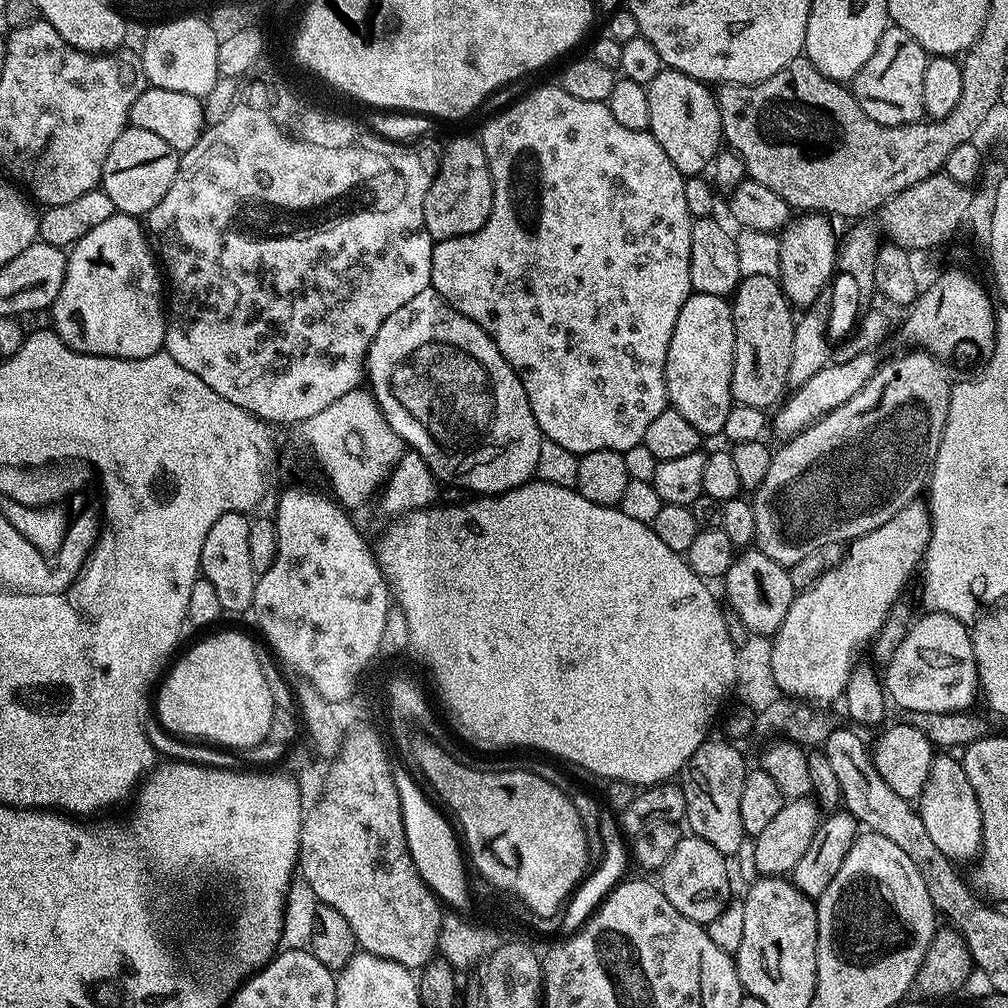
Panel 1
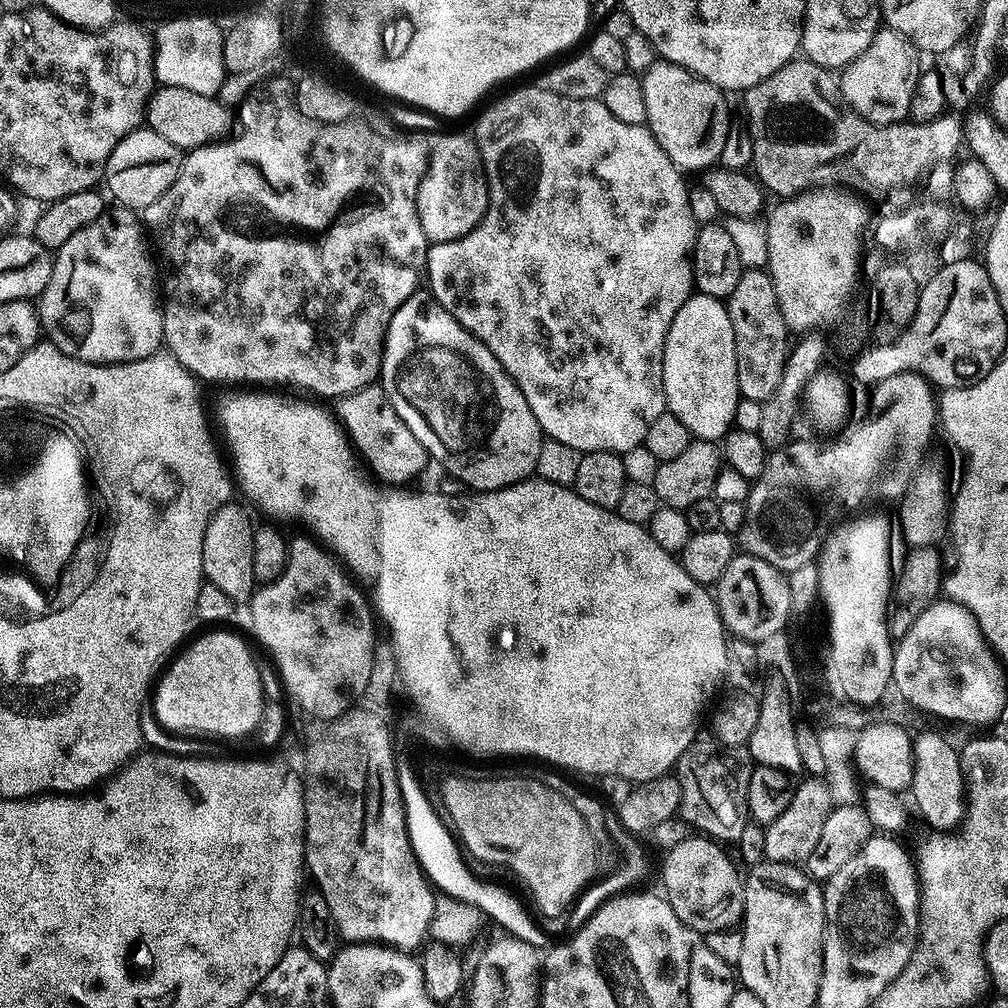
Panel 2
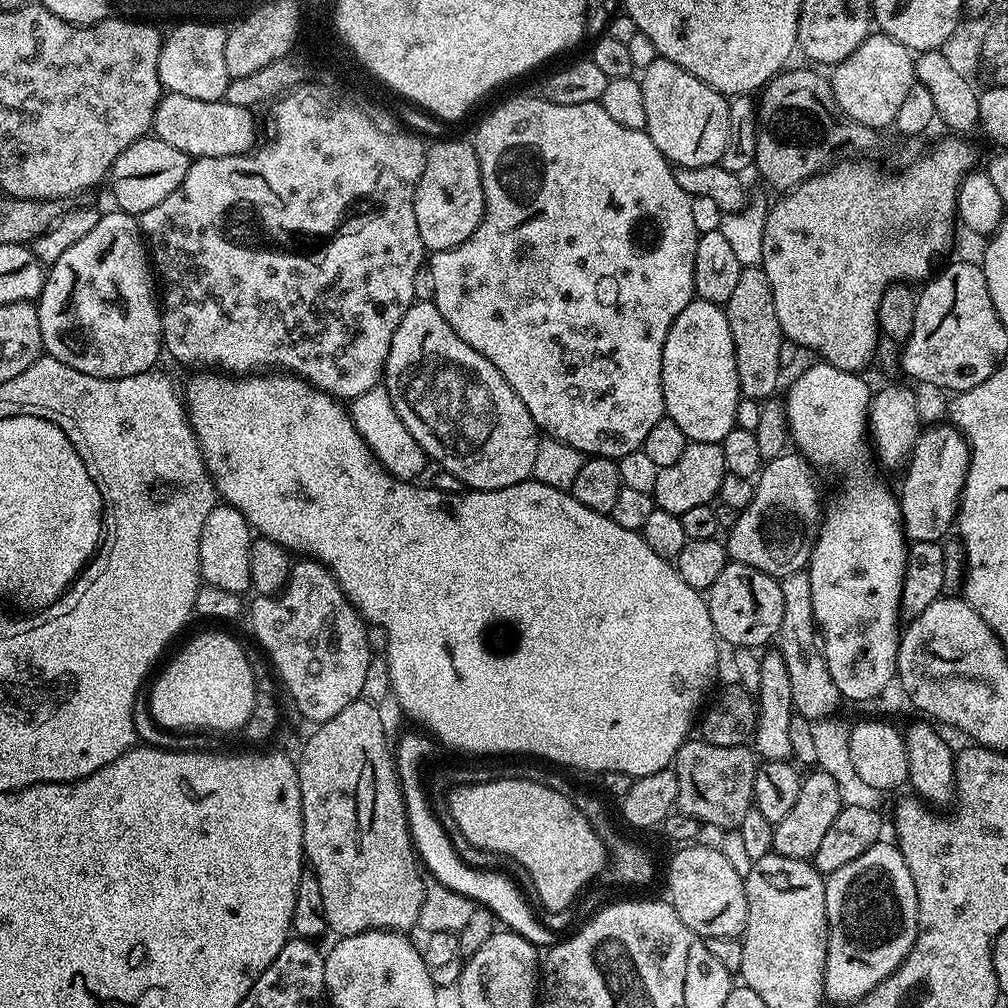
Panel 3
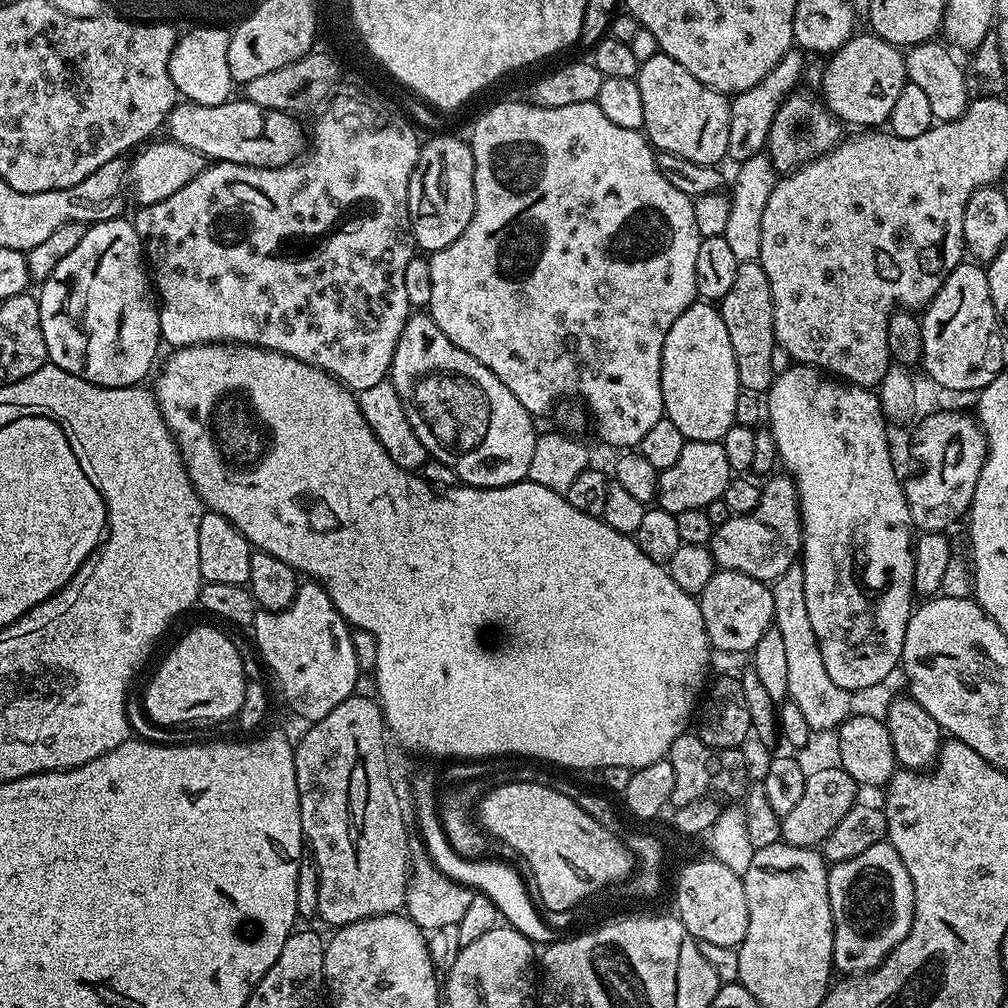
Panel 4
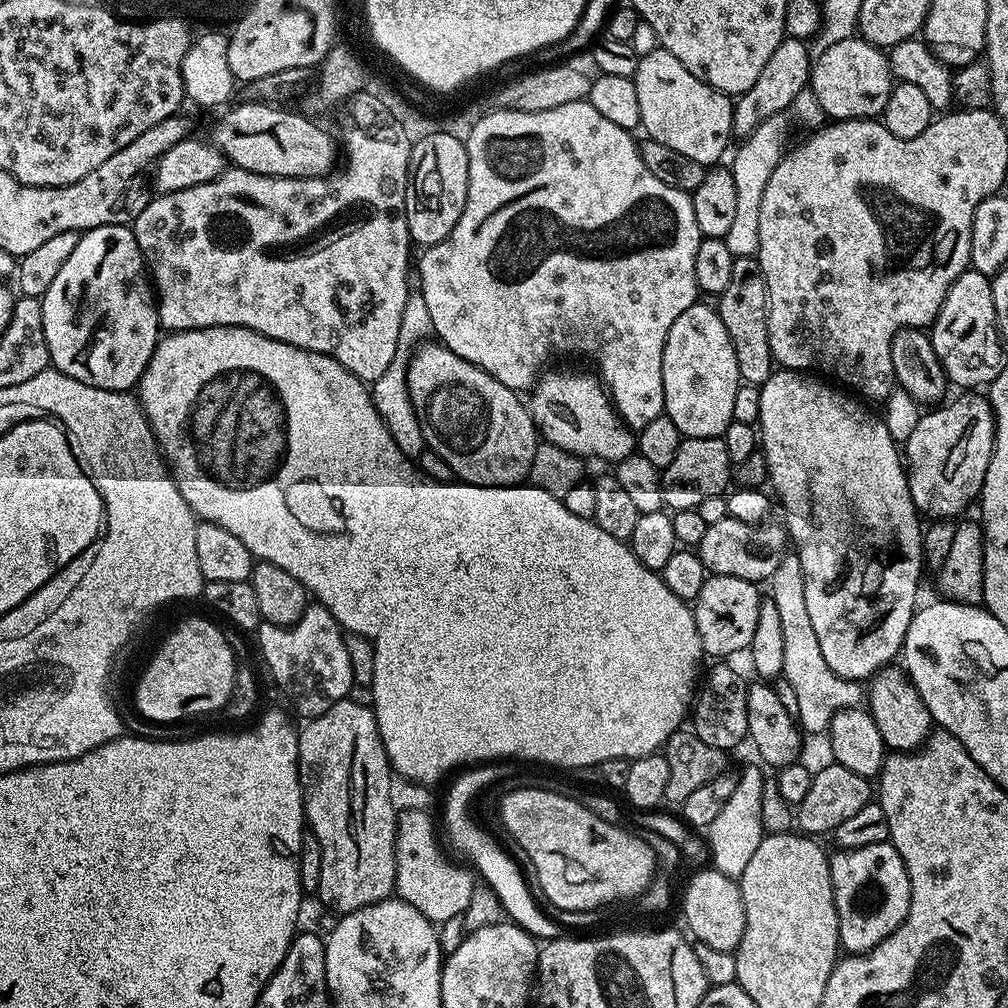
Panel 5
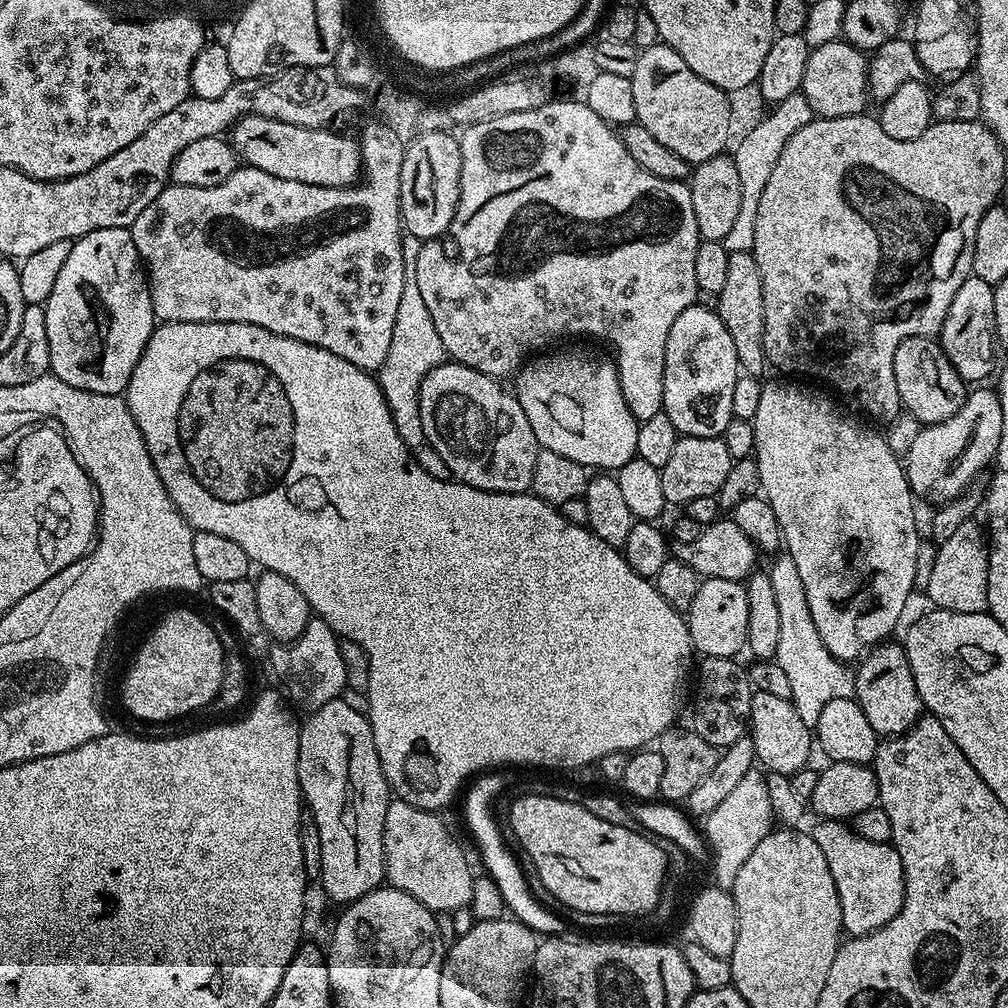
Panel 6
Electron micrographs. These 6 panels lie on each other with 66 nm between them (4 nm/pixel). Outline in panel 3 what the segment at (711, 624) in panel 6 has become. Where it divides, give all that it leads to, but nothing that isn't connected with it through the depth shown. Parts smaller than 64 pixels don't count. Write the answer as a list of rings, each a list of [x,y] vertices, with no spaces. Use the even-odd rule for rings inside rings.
[[[730,562],[722,570],[722,574],[718,574],[714,586],[706,589],[706,599],[716,635],[725,645],[732,644],[733,649],[760,650],[765,647],[763,644],[767,640],[777,639],[784,613],[782,590],[777,577],[754,566]]]

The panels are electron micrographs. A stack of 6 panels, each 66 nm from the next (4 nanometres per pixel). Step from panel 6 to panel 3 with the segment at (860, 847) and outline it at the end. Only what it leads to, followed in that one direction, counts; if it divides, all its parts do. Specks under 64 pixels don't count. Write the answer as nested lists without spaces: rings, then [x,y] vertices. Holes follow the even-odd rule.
[[[881,842],[870,846],[870,850],[866,850],[866,854],[862,854],[858,858],[854,858],[854,862],[846,862],[846,866],[842,866],[842,870],[834,870],[824,881],[824,893],[826,894],[826,918],[828,919],[828,949],[826,950],[826,970],[824,971],[824,995],[830,1001],[836,1004],[855,1005],[866,994],[870,994],[874,989],[882,983],[887,976],[897,966],[899,966],[906,958],[906,954],[910,954],[910,950],[916,941],[916,930],[919,928],[918,910],[916,909],[916,887],[914,886],[914,878],[910,874],[910,870],[906,866],[906,862],[902,858],[900,849],[892,842]]]

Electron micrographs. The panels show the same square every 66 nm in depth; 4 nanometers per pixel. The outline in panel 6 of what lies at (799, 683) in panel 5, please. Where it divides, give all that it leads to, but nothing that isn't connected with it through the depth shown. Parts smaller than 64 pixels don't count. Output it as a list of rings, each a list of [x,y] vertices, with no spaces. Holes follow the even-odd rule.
[[[780,554],[773,560],[776,561],[773,562],[772,568],[767,569],[767,573],[771,584],[774,585],[780,612],[780,636],[774,661],[790,682],[791,702],[798,710],[798,718],[802,718],[802,722],[806,722],[808,728],[815,729],[826,702],[834,702],[834,698],[851,700],[855,697],[856,674],[845,661],[834,658],[834,654],[826,650],[818,634],[818,626],[814,626],[814,618],[810,618],[806,586],[802,586],[802,578],[798,574],[798,566],[794,566],[794,558]]]

